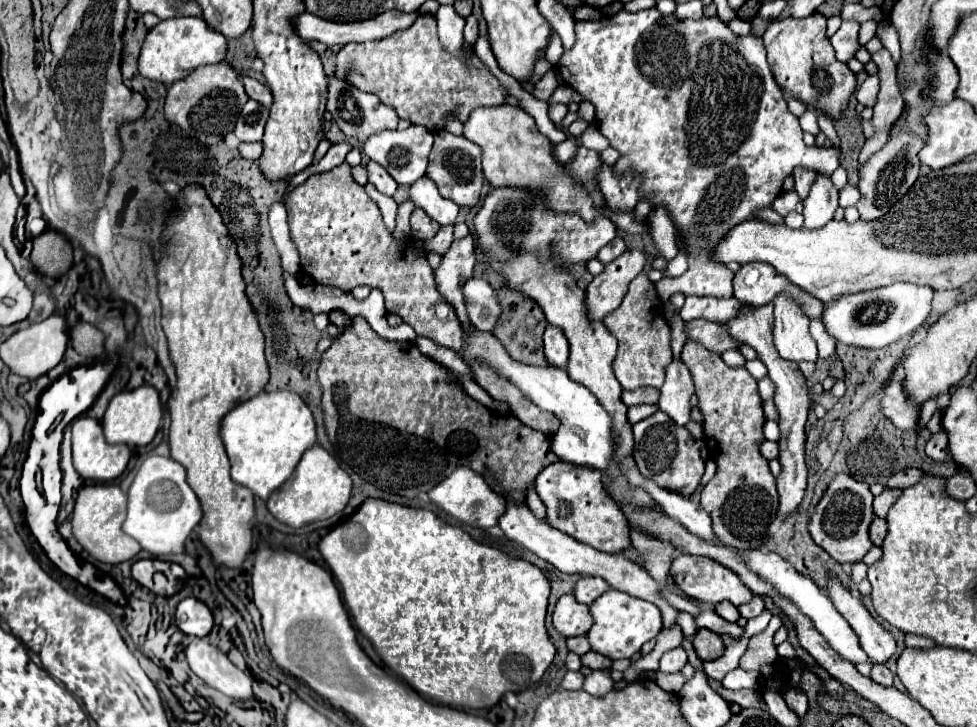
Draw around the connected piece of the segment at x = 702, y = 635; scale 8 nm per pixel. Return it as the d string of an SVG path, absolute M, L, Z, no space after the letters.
M700 628L694 638L694 650L700 660L716 660L724 654L724 642L718 634L706 628Z

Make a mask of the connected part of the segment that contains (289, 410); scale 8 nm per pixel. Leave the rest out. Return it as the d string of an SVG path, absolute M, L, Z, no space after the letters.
M262 392L252 400L238 404L222 420L222 440L230 458L230 476L256 496L266 500L280 488L302 454L316 444L316 424L310 408L294 392Z

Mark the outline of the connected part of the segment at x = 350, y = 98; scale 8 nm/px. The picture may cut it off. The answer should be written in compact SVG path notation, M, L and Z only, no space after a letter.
M332 76L328 82L328 112L332 114L340 130L348 138L356 138L358 142L366 142L372 134L378 134L382 130L396 130L398 126L398 114L392 106L382 104L382 100L374 94L360 92L354 86L348 86L346 82L340 82L336 76Z

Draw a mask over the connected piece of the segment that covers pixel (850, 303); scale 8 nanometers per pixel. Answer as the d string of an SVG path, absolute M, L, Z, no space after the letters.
M904 282L876 288L870 292L848 294L828 306L828 310L824 312L824 326L828 334L834 336L838 342L860 348L884 348L904 336L910 336L926 322L932 310L932 296L934 290L930 286Z

